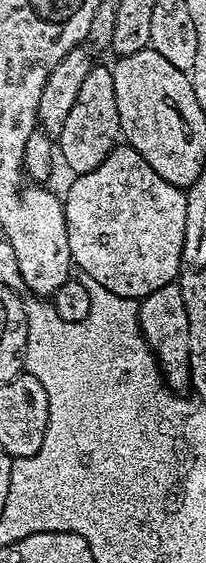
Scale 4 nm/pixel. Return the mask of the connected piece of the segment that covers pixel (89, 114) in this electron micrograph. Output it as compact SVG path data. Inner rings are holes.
M93 64L90 75L86 75L78 91L78 99L74 99L74 107L70 107L70 115L66 115L66 124L62 126L58 138L59 160L60 157L64 160L69 174L89 173L112 154L121 137L118 99L114 99L114 75L107 64Z

